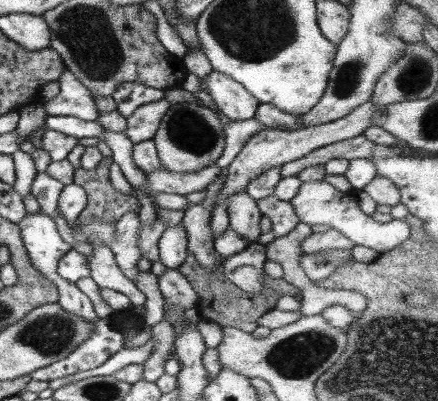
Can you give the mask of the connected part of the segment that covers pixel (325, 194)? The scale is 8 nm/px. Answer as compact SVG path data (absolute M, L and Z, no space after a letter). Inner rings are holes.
M325 180L302 182L299 192L290 203L301 222L311 226L327 225L349 238L355 247L361 245L383 253L401 245L410 235L409 225L405 221L393 219L389 223L379 223L373 220L361 211L355 196L338 191Z

